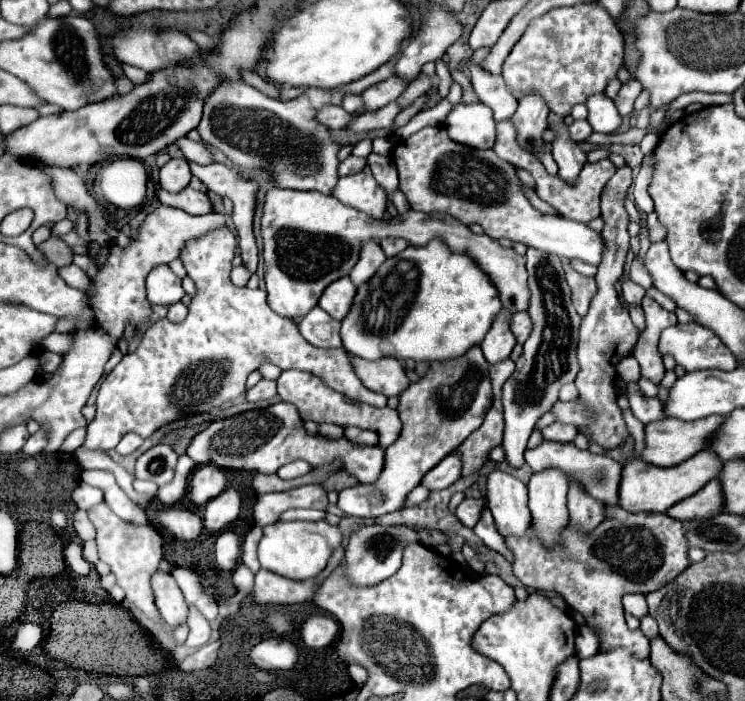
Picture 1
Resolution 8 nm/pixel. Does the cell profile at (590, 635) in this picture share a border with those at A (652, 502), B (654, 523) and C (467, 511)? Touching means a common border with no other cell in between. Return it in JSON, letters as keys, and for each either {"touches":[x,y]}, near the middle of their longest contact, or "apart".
{"A":"apart","B":{"touches":[596,632]},"C":"apart"}

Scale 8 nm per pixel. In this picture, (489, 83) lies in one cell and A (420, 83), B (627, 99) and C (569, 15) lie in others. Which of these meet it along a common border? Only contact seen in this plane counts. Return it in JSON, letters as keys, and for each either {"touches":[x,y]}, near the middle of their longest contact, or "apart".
{"A":"apart","B":"apart","C":{"touches":[508,89]}}

